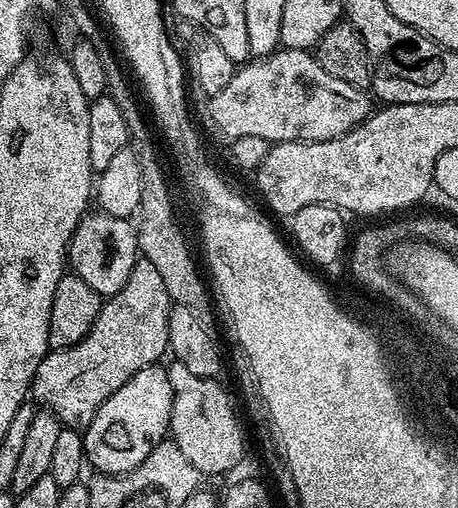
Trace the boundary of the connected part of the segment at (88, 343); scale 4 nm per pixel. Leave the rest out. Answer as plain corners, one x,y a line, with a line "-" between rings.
137,260
127,283
102,304
90,333
71,347
46,353
33,376
32,400
55,414
64,428
83,431
91,419
95,419
95,411
99,411
135,371
156,365
162,360
161,356
166,356
170,308
171,300
158,268
147,260

